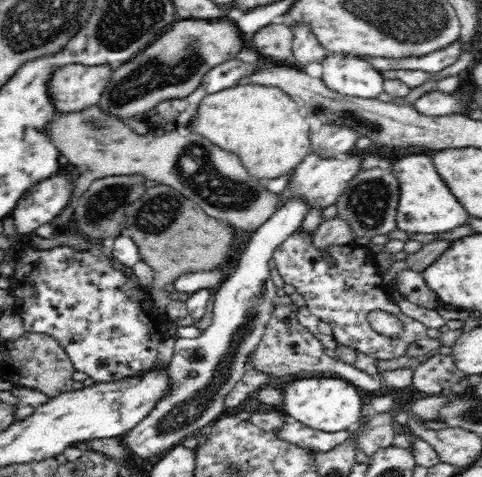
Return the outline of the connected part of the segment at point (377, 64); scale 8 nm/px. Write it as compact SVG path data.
M457 41L444 51L439 51L426 56L420 56L420 58L402 58L396 60L392 58L364 59L366 59L368 63L374 66L374 68L377 68L379 71L384 71L386 69L414 69L431 73L444 70L446 66L454 64L454 62L456 62L456 58L458 58L460 54L462 54L462 47Z

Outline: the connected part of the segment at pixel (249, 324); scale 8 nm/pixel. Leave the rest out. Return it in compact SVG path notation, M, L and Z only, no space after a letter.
M299 198L298 200L290 200L277 208L277 211L256 229L234 272L218 284L219 287L214 298L212 324L195 338L176 338L172 358L166 363L170 377L172 377L172 394L166 396L164 400L160 400L158 406L150 412L150 416L146 416L122 438L131 454L144 460L158 459L171 449L182 445L182 441L187 438L208 430L210 425L222 416L225 410L223 407L224 397L245 375L249 352L252 352L260 342L266 323L269 321L269 312L273 307L272 300L276 298L277 288L270 279L268 260L273 258L276 248L298 230L307 213L305 202Z

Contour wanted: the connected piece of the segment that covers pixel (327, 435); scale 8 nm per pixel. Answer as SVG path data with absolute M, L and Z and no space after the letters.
M294 420L288 421L288 424L276 433L284 440L290 441L290 443L296 444L312 454L330 452L339 444L346 442L348 437L348 431L319 431Z

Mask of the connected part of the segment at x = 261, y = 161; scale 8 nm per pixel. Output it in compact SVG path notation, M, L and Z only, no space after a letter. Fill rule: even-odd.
M246 84L222 89L220 92L206 95L198 104L196 114L187 132L193 132L214 146L235 154L250 178L256 180L272 180L288 174L301 160L311 154L309 127L304 117L300 116L298 106L281 90L267 86Z

